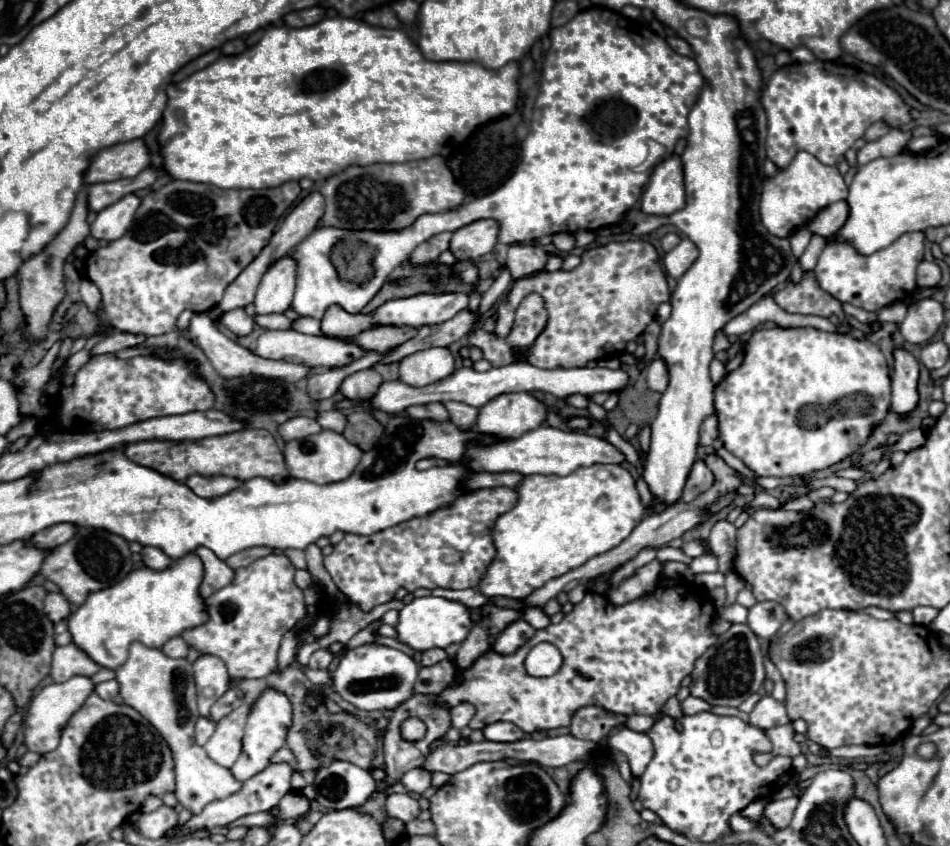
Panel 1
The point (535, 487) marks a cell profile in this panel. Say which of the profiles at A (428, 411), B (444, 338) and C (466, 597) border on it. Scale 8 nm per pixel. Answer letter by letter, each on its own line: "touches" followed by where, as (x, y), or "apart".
A: apart
B: apart
C: touches (483, 594)

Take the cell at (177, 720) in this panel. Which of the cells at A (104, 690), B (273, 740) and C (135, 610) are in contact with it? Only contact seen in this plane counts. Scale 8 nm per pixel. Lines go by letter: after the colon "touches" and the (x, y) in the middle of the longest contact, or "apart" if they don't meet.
A: touches (118, 687)
B: touches (235, 777)
C: touches (129, 648)

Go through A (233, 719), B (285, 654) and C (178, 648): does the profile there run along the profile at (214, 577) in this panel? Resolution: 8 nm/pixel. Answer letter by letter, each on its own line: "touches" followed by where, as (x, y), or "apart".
A: apart
B: apart
C: apart

